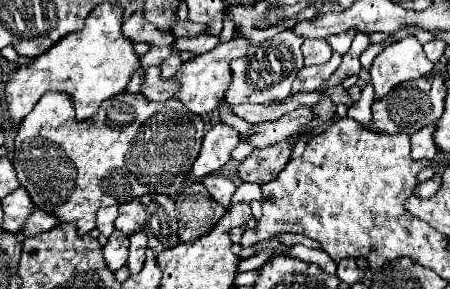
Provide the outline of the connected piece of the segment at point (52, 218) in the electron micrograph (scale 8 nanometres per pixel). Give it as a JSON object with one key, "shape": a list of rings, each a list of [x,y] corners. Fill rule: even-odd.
{"shape":[[[35,208],[33,216],[25,222],[25,236],[35,236],[39,232],[47,232],[49,228],[55,228],[57,224],[61,224],[61,220],[55,216],[55,214],[49,214],[49,212],[43,212],[41,208]]]}

